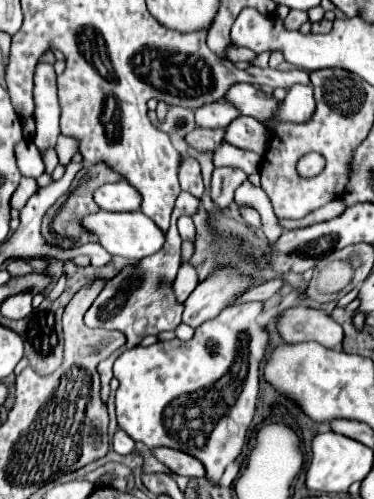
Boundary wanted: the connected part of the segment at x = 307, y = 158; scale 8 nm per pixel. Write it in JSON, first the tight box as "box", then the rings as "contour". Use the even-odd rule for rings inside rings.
{"box":[297,153,325,177],"contour":[[[307,153],[299,159],[297,163],[297,171],[301,177],[315,177],[323,171],[325,167],[325,159],[319,153]]]}

